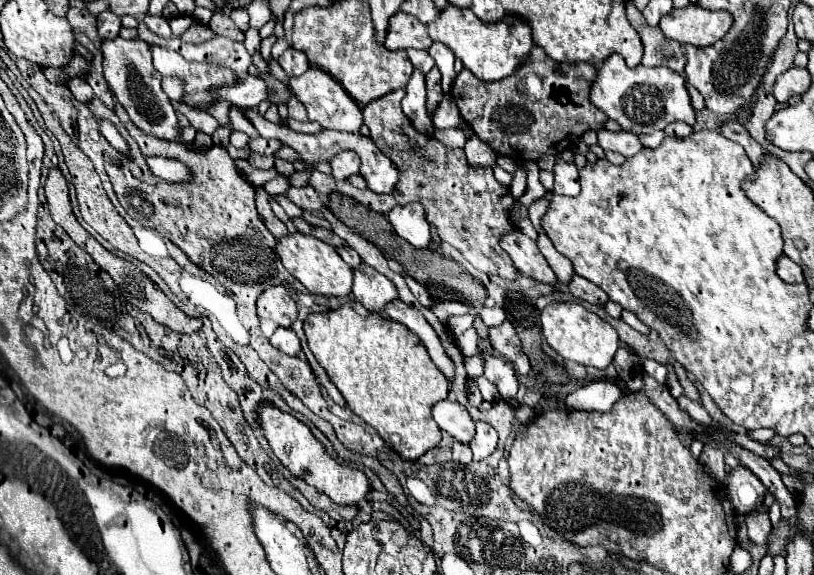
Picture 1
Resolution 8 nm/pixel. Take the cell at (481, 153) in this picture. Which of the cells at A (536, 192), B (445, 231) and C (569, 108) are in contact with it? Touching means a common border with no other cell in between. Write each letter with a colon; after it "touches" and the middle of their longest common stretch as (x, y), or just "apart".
A: apart
B: touches (471, 164)
C: touches (485, 143)

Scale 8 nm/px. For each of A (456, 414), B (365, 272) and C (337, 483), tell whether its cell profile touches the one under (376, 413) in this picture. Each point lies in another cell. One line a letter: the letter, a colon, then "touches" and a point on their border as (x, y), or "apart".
A: touches (432, 414)
B: touches (365, 308)
C: apart

